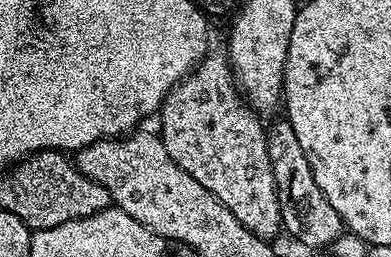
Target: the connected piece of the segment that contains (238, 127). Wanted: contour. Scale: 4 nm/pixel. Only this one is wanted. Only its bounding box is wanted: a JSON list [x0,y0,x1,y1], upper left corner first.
[159,54,283,241]

